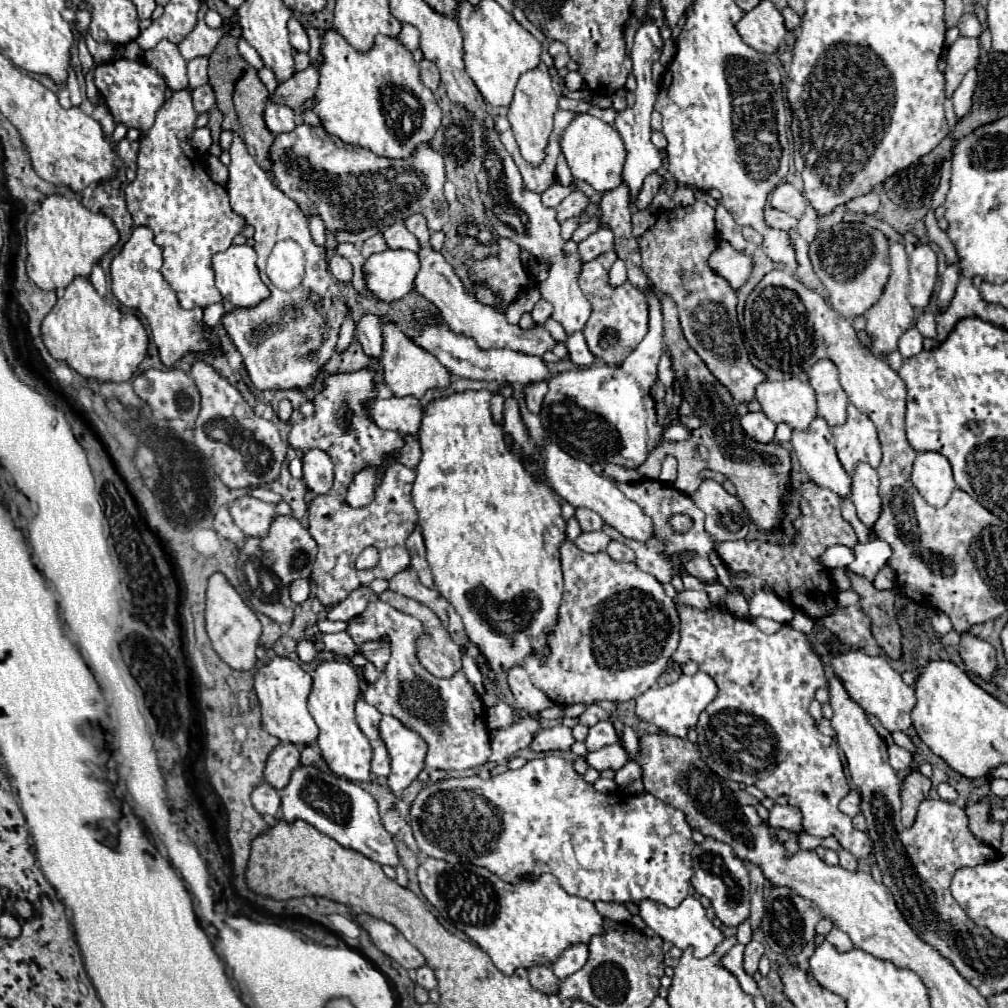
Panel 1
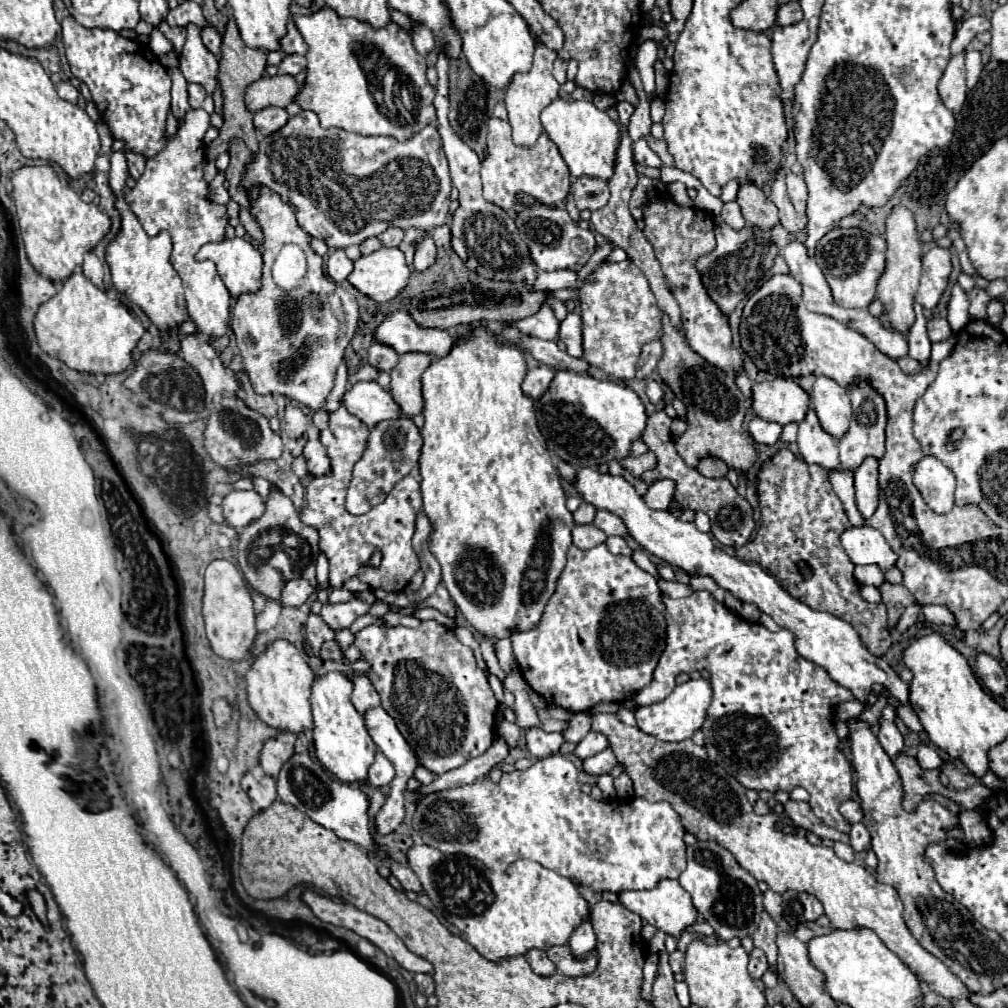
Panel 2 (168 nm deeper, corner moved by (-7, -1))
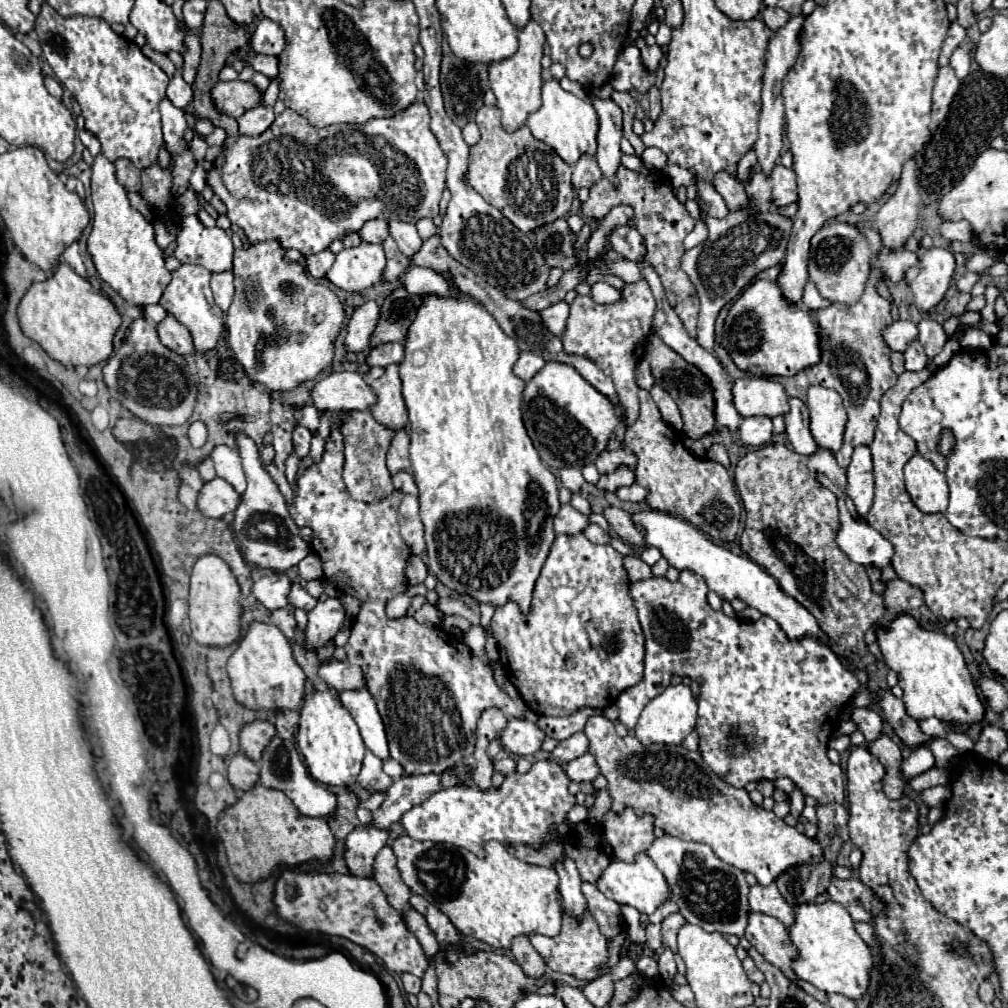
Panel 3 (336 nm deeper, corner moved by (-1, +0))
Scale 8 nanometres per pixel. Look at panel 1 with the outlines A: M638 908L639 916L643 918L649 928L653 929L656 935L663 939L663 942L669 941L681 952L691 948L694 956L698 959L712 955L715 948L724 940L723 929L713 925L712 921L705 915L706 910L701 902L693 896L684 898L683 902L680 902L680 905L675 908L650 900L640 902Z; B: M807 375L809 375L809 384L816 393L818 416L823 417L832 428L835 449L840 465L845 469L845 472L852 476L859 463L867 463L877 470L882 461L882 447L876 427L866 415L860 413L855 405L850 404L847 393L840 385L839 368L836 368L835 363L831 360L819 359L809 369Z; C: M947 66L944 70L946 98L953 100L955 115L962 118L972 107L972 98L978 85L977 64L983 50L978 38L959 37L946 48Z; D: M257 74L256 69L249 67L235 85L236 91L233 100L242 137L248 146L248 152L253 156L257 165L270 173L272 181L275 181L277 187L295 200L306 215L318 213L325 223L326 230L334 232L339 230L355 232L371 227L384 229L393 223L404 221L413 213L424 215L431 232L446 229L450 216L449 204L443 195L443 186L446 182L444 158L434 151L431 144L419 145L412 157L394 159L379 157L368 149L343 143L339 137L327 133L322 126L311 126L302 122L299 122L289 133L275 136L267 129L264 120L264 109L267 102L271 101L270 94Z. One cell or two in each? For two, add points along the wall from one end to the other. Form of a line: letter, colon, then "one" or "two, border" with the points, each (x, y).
A: one
B: two, border (849, 403), (845, 408), (845, 419), (843, 422), (831, 427)
C: two, border (975, 69), (971, 68), (962, 77), (952, 92), (951, 97)
D: two, border (276, 136), (271, 141), (268, 151), (268, 158), (271, 161), (270, 172)

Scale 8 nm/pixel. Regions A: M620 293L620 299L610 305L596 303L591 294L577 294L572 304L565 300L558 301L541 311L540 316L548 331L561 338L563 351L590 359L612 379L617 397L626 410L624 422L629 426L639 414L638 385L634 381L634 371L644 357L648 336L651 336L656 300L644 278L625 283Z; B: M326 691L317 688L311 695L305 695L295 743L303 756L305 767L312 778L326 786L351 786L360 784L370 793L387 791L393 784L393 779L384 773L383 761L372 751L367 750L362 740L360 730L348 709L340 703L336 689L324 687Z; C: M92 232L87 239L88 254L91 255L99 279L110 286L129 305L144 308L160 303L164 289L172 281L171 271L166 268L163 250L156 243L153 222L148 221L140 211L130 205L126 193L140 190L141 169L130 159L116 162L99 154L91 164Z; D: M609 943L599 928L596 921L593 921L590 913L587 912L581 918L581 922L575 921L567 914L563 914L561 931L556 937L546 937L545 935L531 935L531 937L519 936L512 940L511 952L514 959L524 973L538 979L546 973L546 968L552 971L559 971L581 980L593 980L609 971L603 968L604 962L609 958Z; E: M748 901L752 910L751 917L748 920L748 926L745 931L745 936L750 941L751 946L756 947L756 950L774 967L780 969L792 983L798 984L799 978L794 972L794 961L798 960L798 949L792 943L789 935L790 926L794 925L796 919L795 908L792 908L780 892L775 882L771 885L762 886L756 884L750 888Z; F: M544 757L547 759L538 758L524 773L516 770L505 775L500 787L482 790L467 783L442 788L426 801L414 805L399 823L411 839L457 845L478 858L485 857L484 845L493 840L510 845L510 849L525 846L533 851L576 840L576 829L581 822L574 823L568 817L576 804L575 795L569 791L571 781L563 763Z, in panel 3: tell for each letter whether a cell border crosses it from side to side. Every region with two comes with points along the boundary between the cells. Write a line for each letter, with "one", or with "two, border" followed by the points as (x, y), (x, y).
A: two, border (569, 304), (569, 314), (561, 338)
B: two, border (366, 749), (361, 768), (357, 774), (357, 782)
C: two, border (114, 162), (115, 176), (127, 191)
D: two, border (529, 937), (531, 945), (547, 966)
E: two, border (752, 912), (761, 912), (774, 916), (788, 928)
F: one

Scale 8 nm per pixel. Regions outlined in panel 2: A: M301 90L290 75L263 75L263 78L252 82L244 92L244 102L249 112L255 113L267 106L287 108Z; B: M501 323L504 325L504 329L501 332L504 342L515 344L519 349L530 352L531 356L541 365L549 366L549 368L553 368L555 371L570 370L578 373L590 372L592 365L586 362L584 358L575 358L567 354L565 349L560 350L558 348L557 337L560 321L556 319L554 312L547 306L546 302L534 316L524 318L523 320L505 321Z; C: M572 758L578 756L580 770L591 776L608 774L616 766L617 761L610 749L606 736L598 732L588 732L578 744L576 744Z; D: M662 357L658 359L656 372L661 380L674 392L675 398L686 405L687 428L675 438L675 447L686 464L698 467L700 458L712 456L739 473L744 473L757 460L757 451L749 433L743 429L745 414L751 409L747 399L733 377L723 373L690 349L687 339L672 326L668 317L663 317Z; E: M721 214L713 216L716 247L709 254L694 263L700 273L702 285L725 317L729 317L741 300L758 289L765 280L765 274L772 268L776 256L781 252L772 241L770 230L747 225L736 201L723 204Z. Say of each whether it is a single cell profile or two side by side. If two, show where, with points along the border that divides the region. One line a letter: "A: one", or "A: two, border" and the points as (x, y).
A: one
B: two, border (504, 327), (506, 325), (513, 326), (531, 336), (556, 341)
C: two, border (608, 747), (586, 757), (580, 762)
D: one
E: two, border (718, 215), (728, 225), (736, 229), (743, 228), (746, 224)

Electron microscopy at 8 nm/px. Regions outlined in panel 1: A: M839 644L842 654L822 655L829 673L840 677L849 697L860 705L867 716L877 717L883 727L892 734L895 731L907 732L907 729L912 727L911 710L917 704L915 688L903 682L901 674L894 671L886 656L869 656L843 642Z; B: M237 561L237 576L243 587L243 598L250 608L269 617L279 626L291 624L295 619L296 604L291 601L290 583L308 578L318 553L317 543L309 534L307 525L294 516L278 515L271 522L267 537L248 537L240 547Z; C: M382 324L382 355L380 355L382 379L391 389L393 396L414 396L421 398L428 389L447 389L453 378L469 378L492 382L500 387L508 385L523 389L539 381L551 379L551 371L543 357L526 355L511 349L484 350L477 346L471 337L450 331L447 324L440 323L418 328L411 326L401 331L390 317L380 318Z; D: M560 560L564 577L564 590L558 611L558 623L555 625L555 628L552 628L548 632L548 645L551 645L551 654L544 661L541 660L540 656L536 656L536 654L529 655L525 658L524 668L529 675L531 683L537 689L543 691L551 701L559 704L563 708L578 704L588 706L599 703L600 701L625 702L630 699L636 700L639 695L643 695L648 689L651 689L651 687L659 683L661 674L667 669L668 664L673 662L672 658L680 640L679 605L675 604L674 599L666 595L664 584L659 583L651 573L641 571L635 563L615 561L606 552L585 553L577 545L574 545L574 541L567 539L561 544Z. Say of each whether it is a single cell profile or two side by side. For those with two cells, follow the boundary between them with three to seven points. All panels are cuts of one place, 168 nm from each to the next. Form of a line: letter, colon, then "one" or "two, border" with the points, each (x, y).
A: one
B: one
C: two, border (404, 331), (420, 347), (430, 352), (448, 370), (451, 377)
D: one

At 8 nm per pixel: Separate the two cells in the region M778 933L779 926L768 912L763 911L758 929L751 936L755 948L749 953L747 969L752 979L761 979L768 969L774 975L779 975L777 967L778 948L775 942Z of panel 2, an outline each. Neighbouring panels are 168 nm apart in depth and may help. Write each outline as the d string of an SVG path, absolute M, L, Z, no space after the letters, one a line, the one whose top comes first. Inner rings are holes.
M763 911L758 929L752 934L754 947L762 950L766 954L769 969L774 975L779 975L777 967L778 948L776 946L776 937L779 933L779 926L774 922L768 912Z
M753 948L749 953L749 962L747 964L748 973L752 979L761 979L766 971L769 969L766 954L758 948Z

